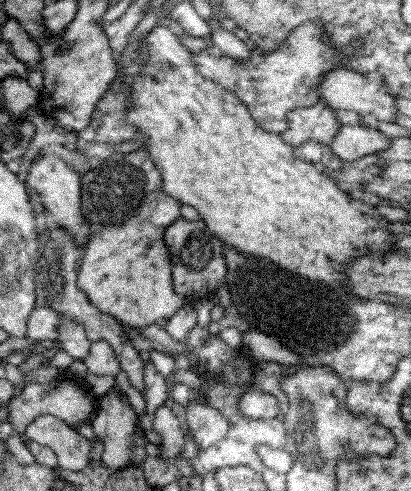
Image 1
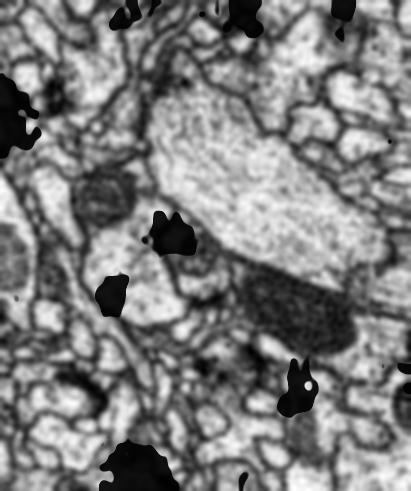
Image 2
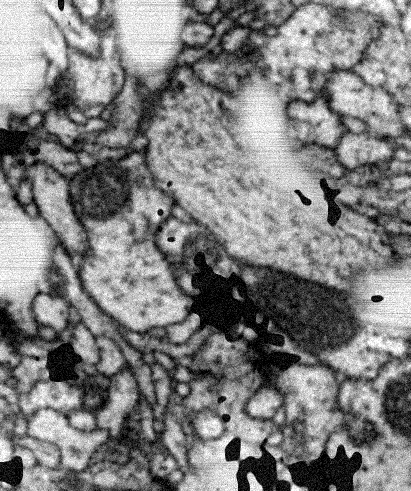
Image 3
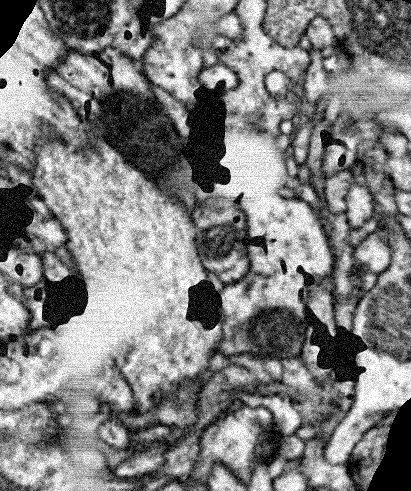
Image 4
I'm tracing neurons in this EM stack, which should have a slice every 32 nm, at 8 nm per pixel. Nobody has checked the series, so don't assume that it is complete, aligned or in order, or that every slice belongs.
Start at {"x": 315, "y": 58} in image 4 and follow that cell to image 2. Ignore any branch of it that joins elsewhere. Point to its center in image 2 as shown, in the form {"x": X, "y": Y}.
{"x": 178, "y": 439}

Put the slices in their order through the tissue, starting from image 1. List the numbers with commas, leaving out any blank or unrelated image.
1, 2, 3, 4

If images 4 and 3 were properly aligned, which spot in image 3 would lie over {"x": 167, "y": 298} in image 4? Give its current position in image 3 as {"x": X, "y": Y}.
{"x": 216, "y": 181}

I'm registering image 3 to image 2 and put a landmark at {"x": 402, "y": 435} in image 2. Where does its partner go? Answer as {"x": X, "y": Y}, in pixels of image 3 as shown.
{"x": 391, "y": 434}

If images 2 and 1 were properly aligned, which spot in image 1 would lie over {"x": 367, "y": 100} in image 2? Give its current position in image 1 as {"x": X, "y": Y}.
{"x": 371, "y": 100}

